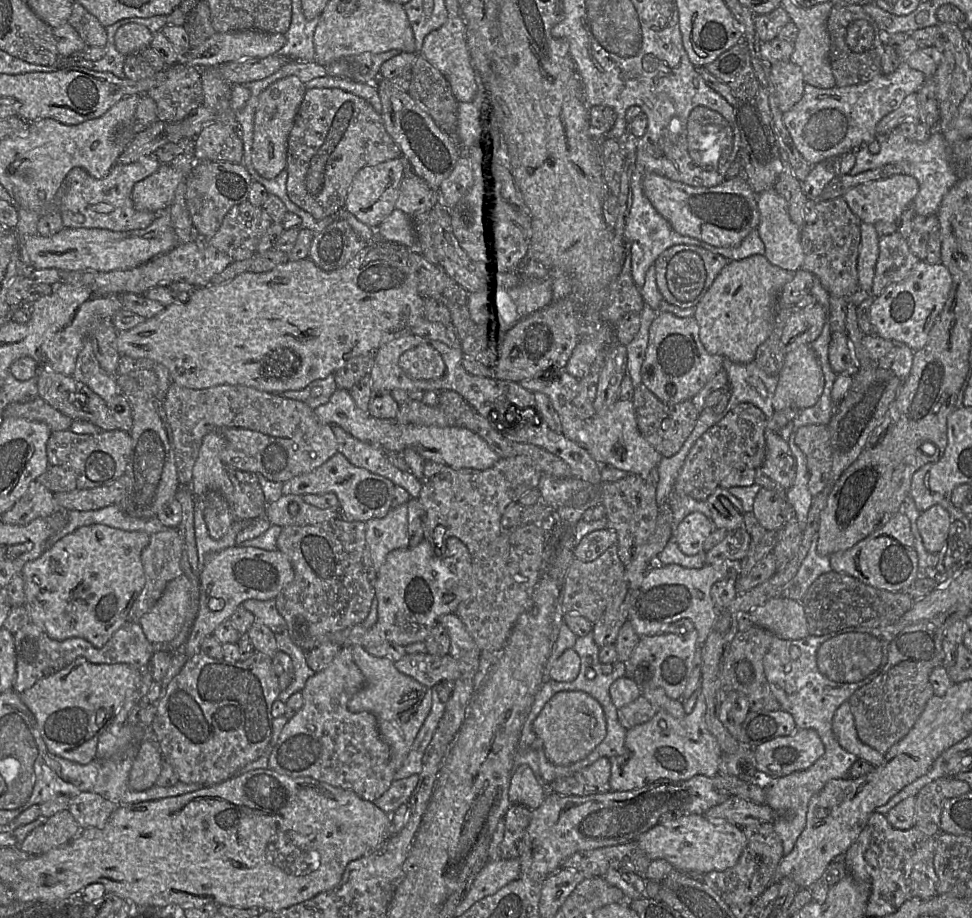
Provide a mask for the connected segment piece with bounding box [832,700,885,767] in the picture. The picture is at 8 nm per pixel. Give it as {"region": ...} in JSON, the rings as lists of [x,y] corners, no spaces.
{"region":[[[849,700],[837,708],[832,720],[832,731],[839,745],[858,759],[865,760],[874,767],[884,762],[885,755],[860,740]]]}

